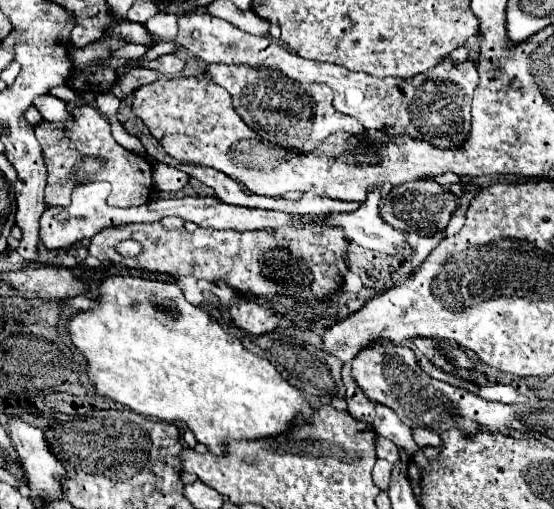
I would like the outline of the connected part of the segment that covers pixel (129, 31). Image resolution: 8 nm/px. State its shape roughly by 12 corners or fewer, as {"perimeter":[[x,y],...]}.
{"perimeter":[[119,24],[115,34],[137,44],[151,46],[143,24]]}

